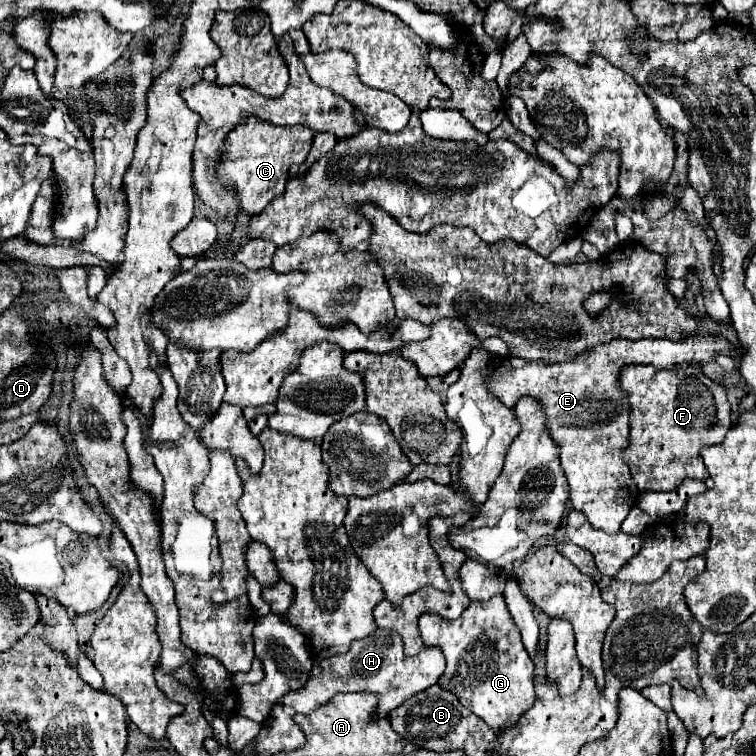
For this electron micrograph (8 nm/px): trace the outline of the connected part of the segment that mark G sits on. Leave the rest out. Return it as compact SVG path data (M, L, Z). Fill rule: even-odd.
M503 595L487 601L473 601L459 619L445 621L439 615L423 613L419 617L419 631L425 647L437 647L445 655L447 667L453 673L445 673L439 679L443 689L451 689L453 695L481 717L491 729L501 725L513 725L521 713L533 705L533 661L521 641L521 631L509 615Z

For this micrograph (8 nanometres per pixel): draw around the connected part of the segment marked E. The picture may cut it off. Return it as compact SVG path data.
M705 335L683 341L611 339L561 363L508 356L485 381L485 389L507 407L515 407L521 397L531 397L543 407L547 419L545 425L559 449L561 467L569 481L569 501L575 509L587 515L593 527L617 533L623 519L637 503L637 485L621 459L621 449L629 443L629 403L617 385L621 367L627 363L651 363L657 369L679 369L687 363L703 365L717 353L733 353L723 337Z

